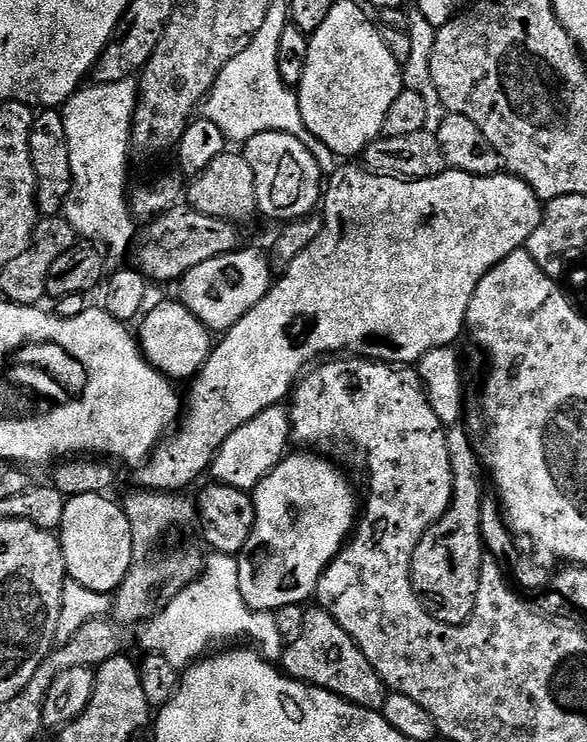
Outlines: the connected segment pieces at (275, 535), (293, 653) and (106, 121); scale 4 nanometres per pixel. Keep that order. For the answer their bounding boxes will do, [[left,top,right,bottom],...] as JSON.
[[238,455,358,614],[282,606,390,712],[62,79,138,261]]

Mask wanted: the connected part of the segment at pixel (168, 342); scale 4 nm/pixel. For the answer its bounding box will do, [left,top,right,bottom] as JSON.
[138,298,213,382]

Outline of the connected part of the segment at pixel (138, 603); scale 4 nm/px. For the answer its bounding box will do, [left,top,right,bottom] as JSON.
[114,490,206,625]

